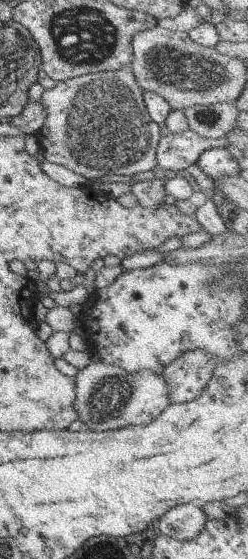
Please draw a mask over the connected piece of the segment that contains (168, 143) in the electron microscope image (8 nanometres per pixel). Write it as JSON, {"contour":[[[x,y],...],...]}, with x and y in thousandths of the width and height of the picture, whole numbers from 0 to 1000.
{"contour":[[[770,233],[653,242],[625,274],[633,297],[649,302],[730,306],[790,292],[802,277],[839,267],[907,265],[899,247],[827,249]]]}

